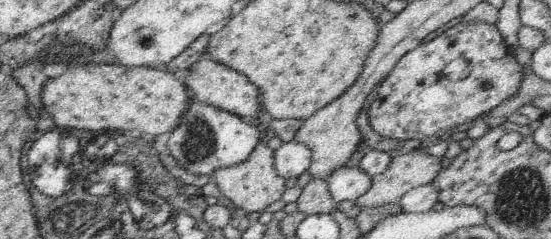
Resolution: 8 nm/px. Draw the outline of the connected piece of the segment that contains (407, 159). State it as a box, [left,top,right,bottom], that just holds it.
[355,149,448,208]

